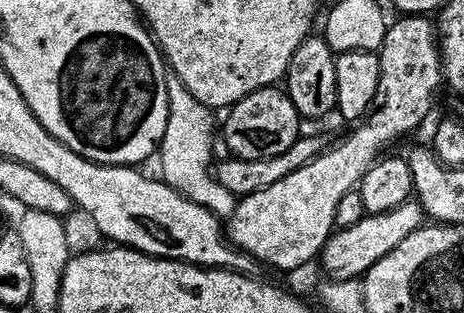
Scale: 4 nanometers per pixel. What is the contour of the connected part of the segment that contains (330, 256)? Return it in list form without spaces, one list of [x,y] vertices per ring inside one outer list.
[[[416,201],[400,203],[395,209],[375,213],[366,213],[355,225],[334,230],[325,242],[325,248],[321,250],[319,264],[325,271],[330,271],[330,276],[338,280],[355,279],[360,280],[366,271],[379,261],[379,257],[387,257],[403,237],[415,233],[423,226],[423,212]]]

